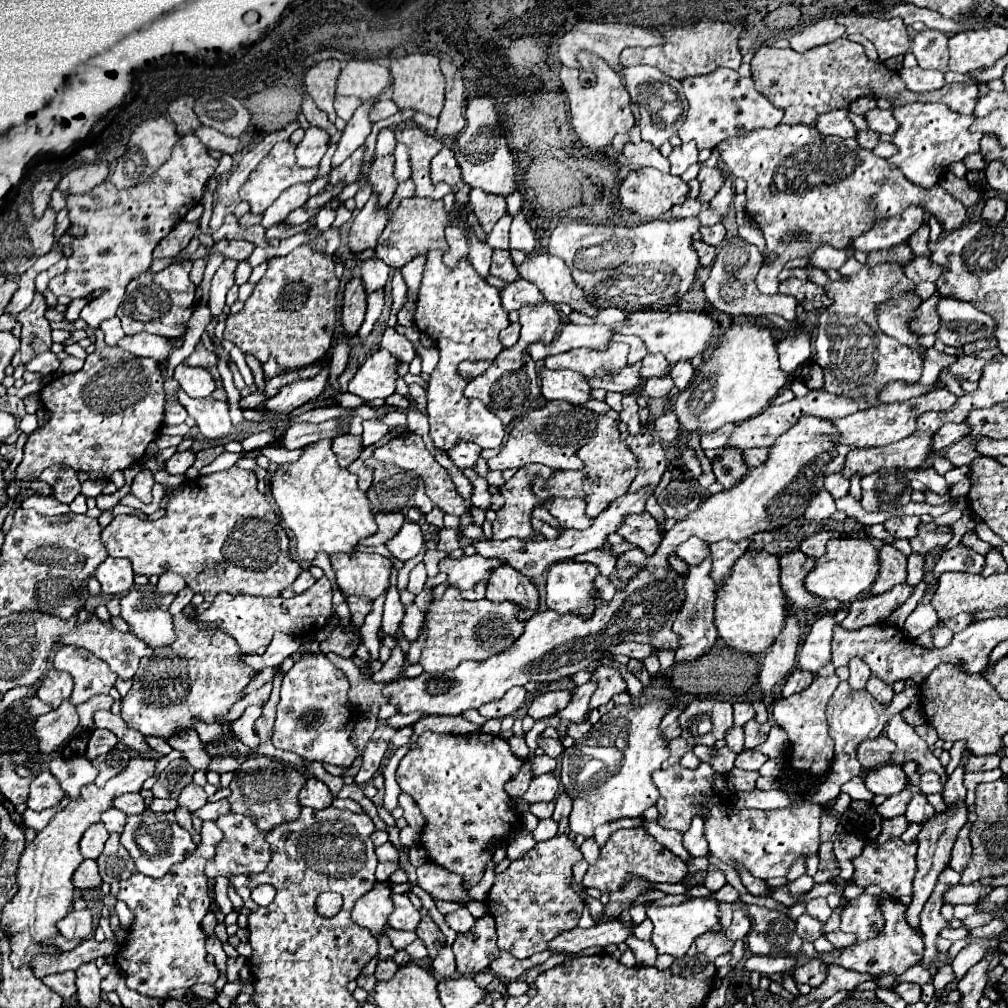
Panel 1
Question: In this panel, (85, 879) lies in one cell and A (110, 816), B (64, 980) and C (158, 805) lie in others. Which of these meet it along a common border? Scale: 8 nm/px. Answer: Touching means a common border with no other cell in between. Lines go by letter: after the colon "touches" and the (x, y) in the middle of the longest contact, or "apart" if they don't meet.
A: apart
B: apart
C: apart

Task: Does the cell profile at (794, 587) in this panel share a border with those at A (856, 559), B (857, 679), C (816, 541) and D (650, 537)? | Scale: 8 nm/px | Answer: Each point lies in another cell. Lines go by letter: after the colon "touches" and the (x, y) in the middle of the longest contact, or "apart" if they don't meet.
A: touches (806, 587)
B: apart
C: touches (806, 555)
D: apart

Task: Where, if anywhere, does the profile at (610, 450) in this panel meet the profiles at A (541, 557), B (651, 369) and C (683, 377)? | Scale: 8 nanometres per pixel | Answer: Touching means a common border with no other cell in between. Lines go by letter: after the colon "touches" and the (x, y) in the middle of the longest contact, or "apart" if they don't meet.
A: touches (610, 503)
B: apart
C: apart

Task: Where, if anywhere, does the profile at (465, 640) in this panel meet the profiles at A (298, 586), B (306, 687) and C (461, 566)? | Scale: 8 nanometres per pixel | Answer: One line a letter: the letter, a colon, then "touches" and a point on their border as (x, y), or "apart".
A: apart
B: apart
C: touches (456, 587)

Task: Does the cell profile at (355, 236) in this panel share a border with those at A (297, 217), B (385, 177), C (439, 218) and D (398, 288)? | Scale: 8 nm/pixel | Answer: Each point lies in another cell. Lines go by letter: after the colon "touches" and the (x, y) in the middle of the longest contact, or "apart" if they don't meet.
A: apart
B: touches (377, 202)
C: touches (380, 234)
D: apart

